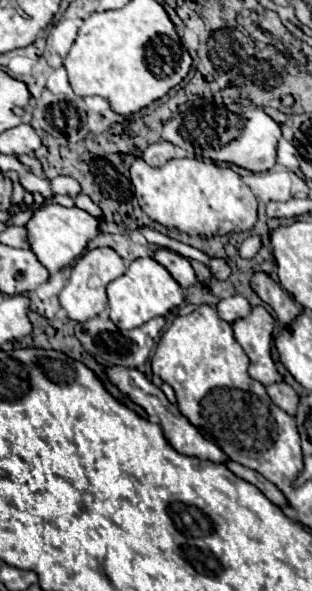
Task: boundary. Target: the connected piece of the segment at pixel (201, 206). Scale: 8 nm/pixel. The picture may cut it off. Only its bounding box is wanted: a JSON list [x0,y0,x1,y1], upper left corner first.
[131,146,257,232]

